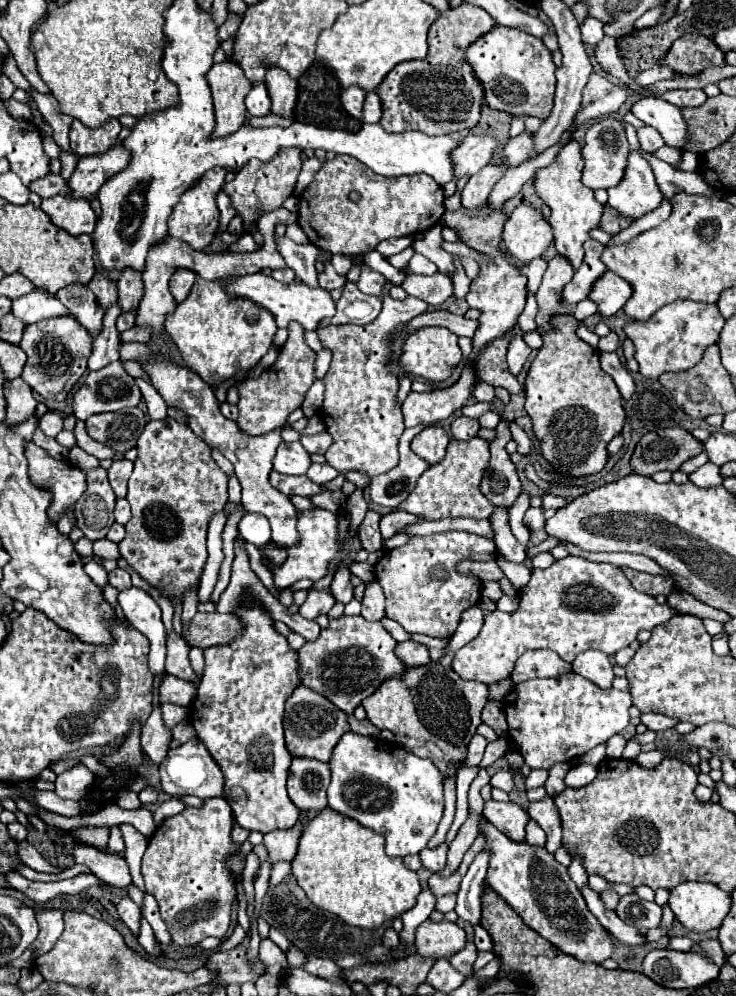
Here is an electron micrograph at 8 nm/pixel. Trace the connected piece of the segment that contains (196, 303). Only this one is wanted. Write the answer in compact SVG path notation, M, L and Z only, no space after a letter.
M197 278L189 296L177 304L173 314L167 314L165 330L177 344L185 366L197 372L203 382L217 388L235 374L253 368L261 356L267 354L277 324L273 316L261 306L255 306L255 302L241 298L233 300L225 294L219 282Z

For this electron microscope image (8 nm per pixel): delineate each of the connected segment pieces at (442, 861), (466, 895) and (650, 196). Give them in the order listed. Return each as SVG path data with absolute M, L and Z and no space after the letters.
M447 842L439 844L437 848L423 848L423 852L419 852L423 868L427 868L431 872L443 870L445 864L447 864L447 850L449 850Z
M477 854L467 874L461 880L461 888L457 892L455 912L461 920L467 920L471 926L481 924L481 896L485 884L485 872L489 864L489 854Z
M629 154L623 182L609 192L609 206L633 220L655 210L663 202L663 194L655 182L649 162L639 154Z

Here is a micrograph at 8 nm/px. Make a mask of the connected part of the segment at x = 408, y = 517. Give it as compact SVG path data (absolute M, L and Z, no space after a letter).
M391 510L389 514L381 516L381 522L379 522L379 528L381 528L381 536L383 540L399 534L403 528L411 526L411 524L417 524L421 522L423 518L415 516L415 514L407 514L405 510Z

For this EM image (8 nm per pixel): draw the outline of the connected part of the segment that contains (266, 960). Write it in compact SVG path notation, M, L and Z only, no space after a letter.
M269 938L261 940L259 960L265 966L265 972L271 974L271 976L283 976L283 972L289 968L285 952L279 946L275 946Z

